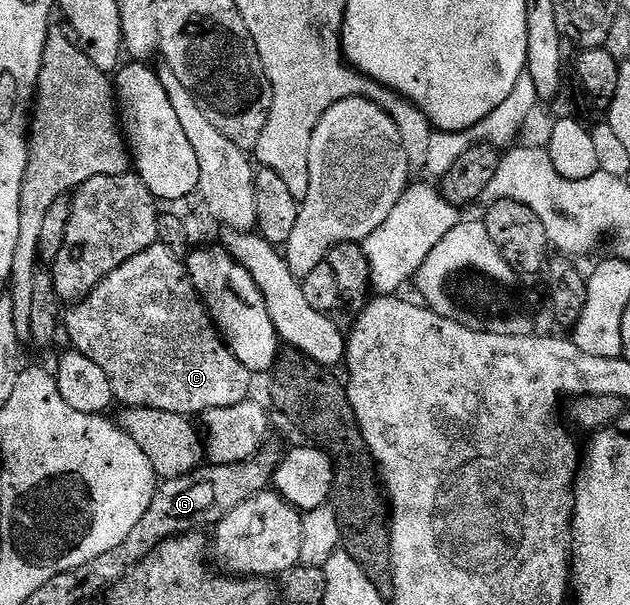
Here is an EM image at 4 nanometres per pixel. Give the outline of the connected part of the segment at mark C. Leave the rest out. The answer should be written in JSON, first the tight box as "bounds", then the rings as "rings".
{"bounds":[64,244,251,418],"rings":[[[156,244],[148,247],[148,251],[140,251],[140,255],[128,259],[128,263],[124,263],[119,269],[112,271],[112,275],[104,278],[83,301],[77,302],[71,309],[74,310],[70,314],[67,312],[64,317],[64,333],[66,331],[70,336],[71,343],[74,344],[71,345],[73,352],[88,355],[88,359],[92,359],[92,363],[96,363],[96,367],[100,367],[100,371],[104,371],[104,375],[108,375],[108,383],[114,392],[115,402],[121,403],[123,401],[121,403],[123,406],[131,409],[148,407],[156,411],[172,411],[181,417],[193,418],[194,413],[205,415],[207,411],[216,407],[236,407],[251,396],[251,373],[243,367],[240,359],[236,359],[236,355],[232,355],[232,351],[222,340],[217,327],[210,320],[210,313],[194,290],[194,284],[190,282],[190,275],[186,272],[185,264],[180,260],[179,254],[173,253],[168,247]]]}

